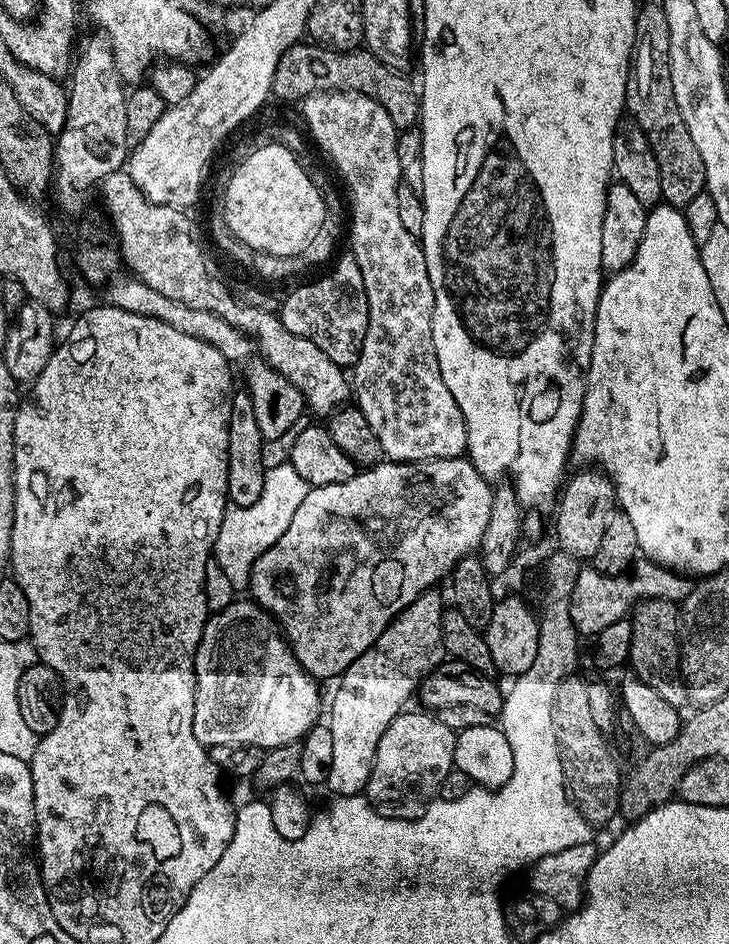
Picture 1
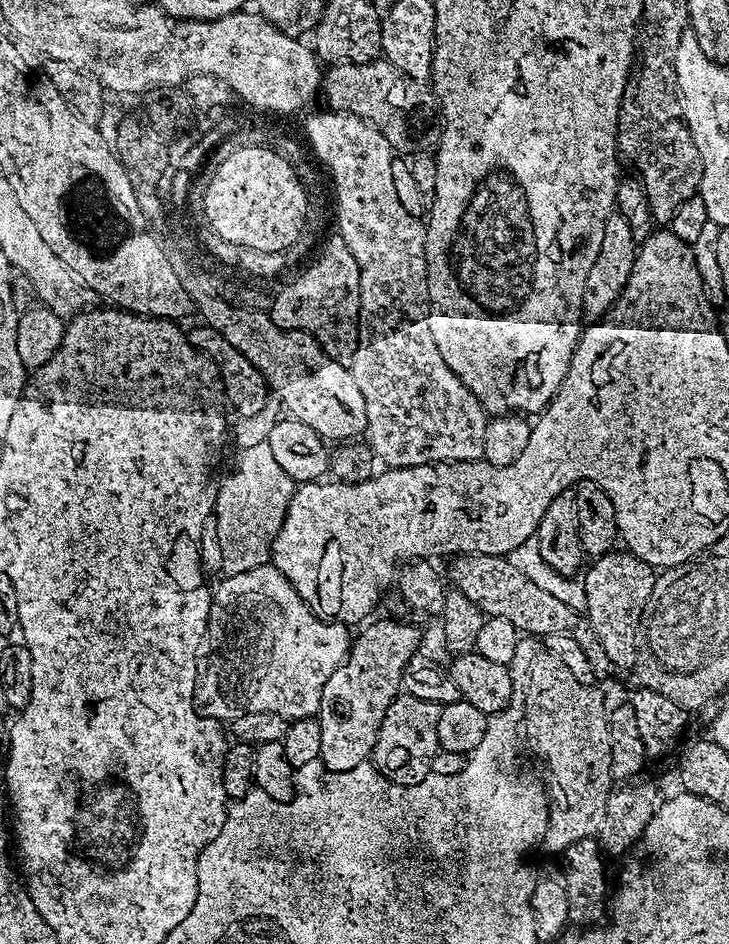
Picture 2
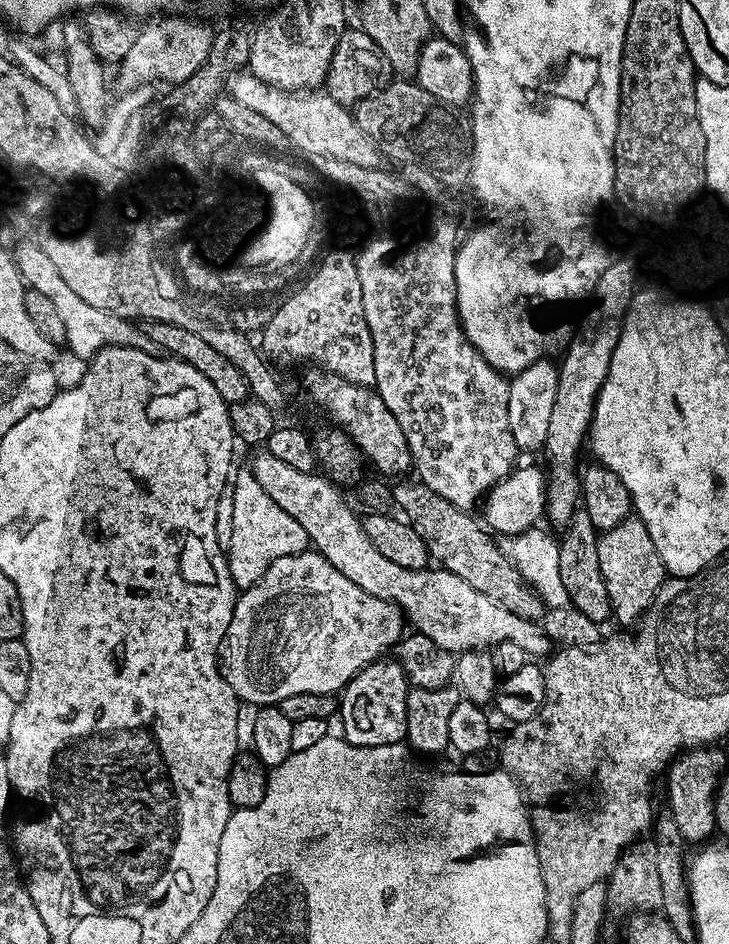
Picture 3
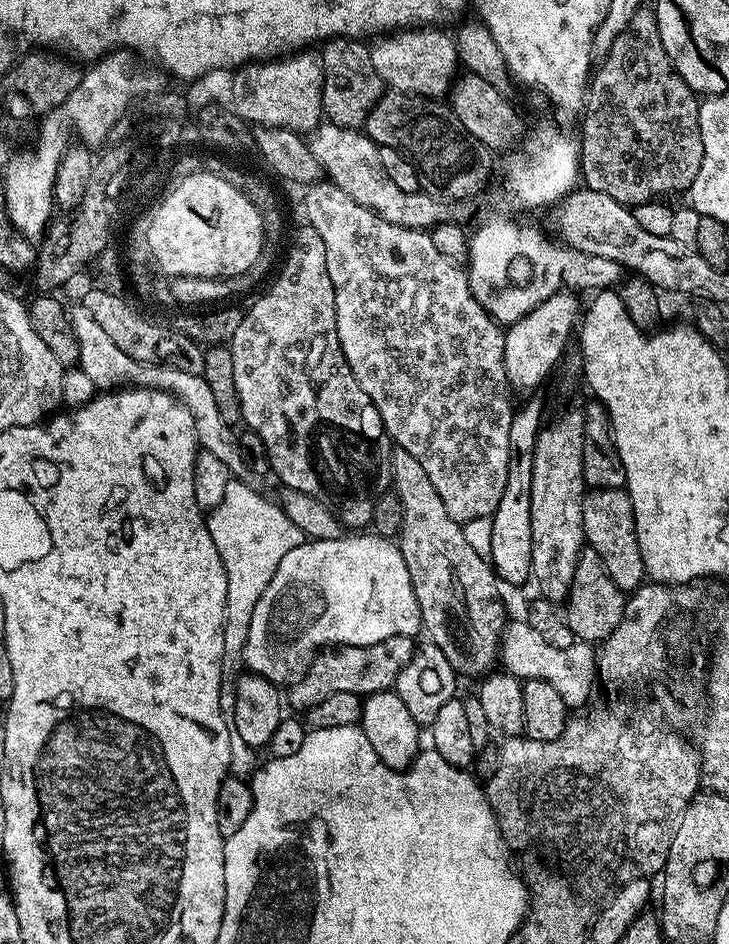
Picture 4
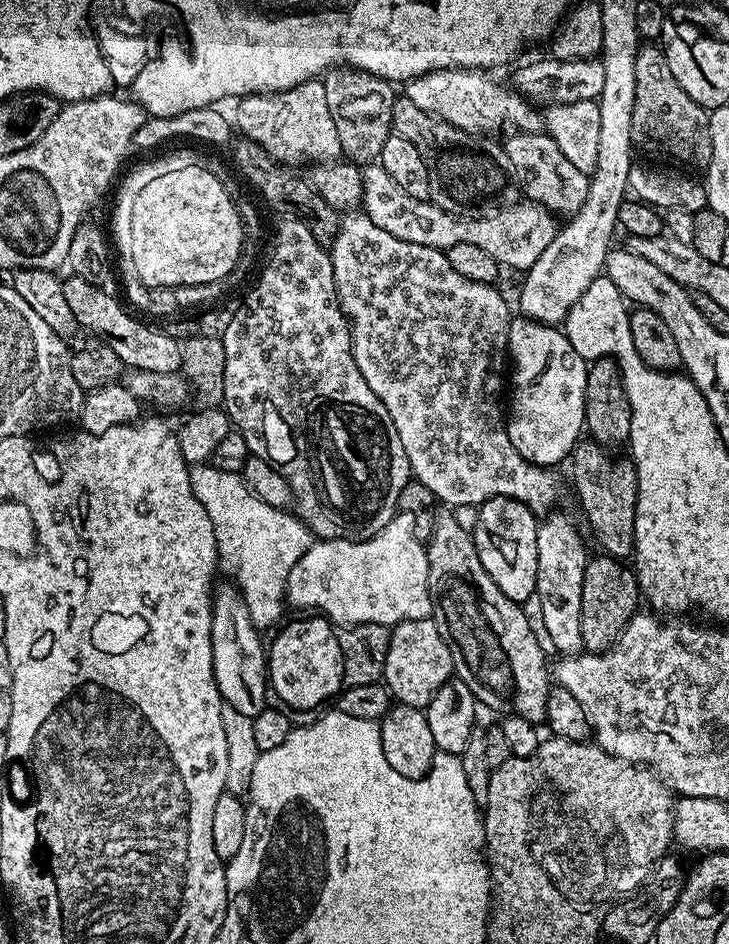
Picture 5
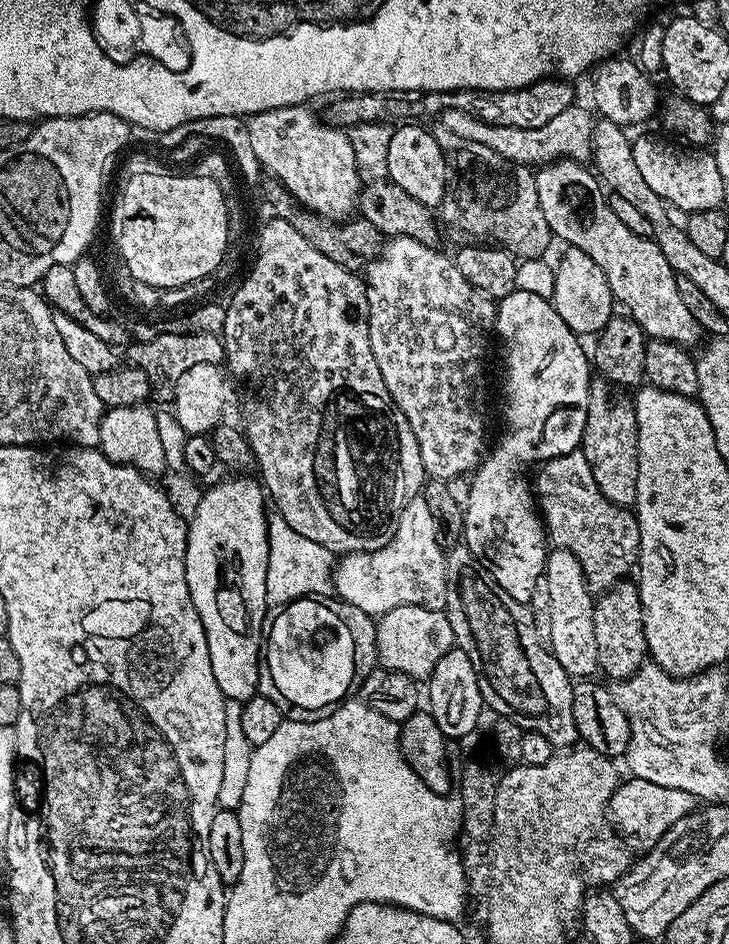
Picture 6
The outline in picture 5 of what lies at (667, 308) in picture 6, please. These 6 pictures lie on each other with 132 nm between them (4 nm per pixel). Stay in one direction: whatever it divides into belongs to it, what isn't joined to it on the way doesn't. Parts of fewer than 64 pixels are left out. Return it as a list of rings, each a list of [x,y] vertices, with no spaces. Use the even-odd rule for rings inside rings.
[[[520,130],[507,136],[510,137],[506,142],[503,141],[502,147],[511,162],[519,191],[533,204],[541,204],[553,214],[560,214],[564,208],[565,217],[573,217],[586,200],[590,176],[578,170],[566,155],[562,154],[554,138],[543,131]]]

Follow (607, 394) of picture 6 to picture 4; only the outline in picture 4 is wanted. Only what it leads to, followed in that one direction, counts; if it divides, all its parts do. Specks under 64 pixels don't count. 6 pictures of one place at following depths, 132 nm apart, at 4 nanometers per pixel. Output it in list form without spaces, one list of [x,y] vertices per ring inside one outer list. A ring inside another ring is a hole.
[[[597,488],[585,495],[582,522],[587,547],[594,549],[606,566],[610,578],[621,592],[628,594],[645,583],[646,571],[638,550],[634,506],[624,488]]]

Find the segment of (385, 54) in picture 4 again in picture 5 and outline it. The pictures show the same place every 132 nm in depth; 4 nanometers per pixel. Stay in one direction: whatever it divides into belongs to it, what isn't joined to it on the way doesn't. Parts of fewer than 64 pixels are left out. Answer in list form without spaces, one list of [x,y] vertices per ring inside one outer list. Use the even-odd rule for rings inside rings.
[[[443,68],[412,77],[403,85],[402,92],[418,110],[426,110],[426,114],[437,116],[439,120],[450,122],[450,126],[475,136],[496,134],[492,132],[500,132],[503,128],[537,131],[542,118],[538,112],[532,112],[533,105],[509,87],[495,84],[488,76],[491,75],[475,68]]]

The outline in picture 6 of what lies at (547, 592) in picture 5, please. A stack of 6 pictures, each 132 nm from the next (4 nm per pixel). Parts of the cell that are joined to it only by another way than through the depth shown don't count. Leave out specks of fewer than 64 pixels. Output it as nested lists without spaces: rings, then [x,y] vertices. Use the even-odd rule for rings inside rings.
[[[553,547],[549,551],[548,559],[544,562],[544,577],[550,589],[551,597],[551,633],[550,651],[560,663],[562,670],[566,670],[573,678],[592,678],[597,675],[600,663],[598,662],[598,645],[594,639],[594,593],[588,587],[588,579],[582,570],[582,562],[570,554],[570,550]]]

